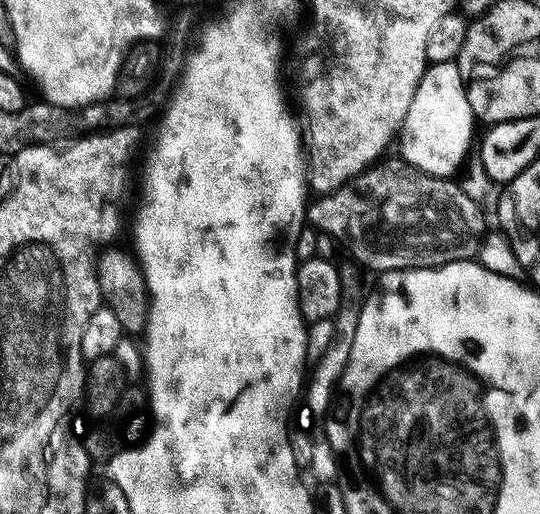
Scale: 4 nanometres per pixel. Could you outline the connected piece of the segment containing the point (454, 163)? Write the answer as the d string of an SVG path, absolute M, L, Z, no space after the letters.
M456 62L429 63L426 66L423 77L419 81L419 89L415 89L411 109L407 109L405 124L399 132L400 158L409 166L417 168L418 171L426 171L429 175L456 176L456 171L460 169L461 162L464 161L465 154L473 143L473 126L475 126L473 110L467 101L466 86Z

